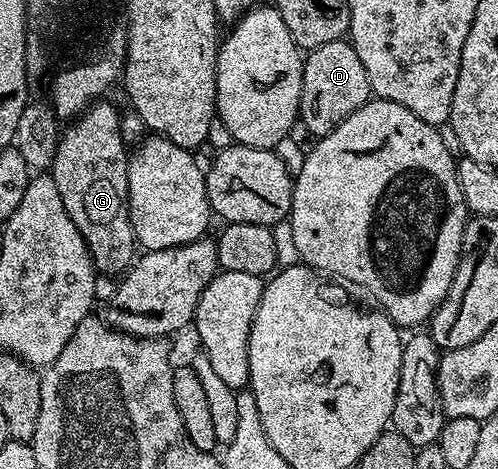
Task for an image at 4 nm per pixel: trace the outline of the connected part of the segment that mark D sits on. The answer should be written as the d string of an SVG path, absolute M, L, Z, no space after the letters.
M345 39L327 41L327 45L319 45L304 56L304 61L299 123L300 126L305 126L313 137L320 137L331 133L335 125L347 121L347 117L351 117L355 109L369 102L371 92L367 69L363 69L363 61L359 61L359 53L355 53L353 44Z

